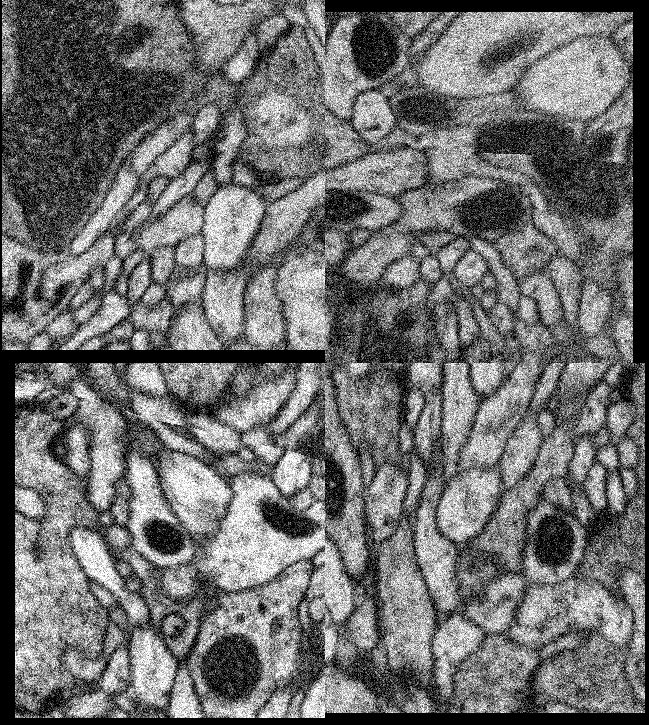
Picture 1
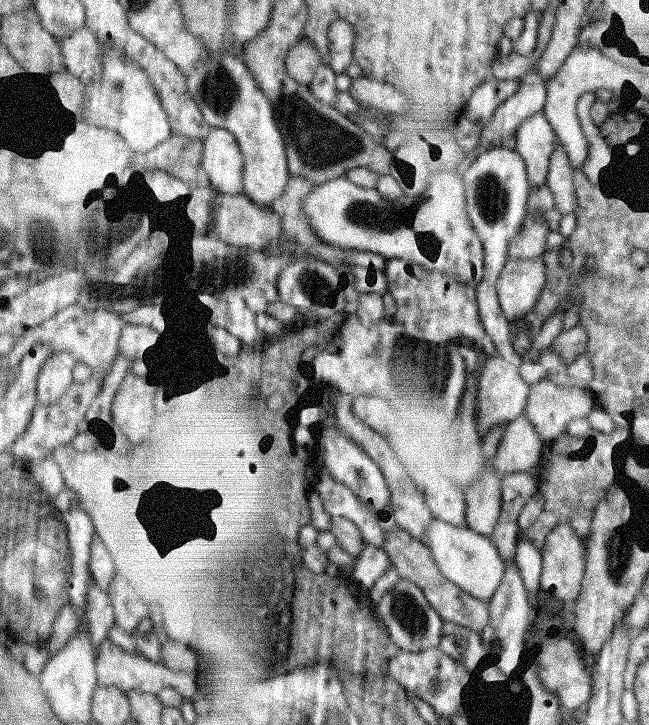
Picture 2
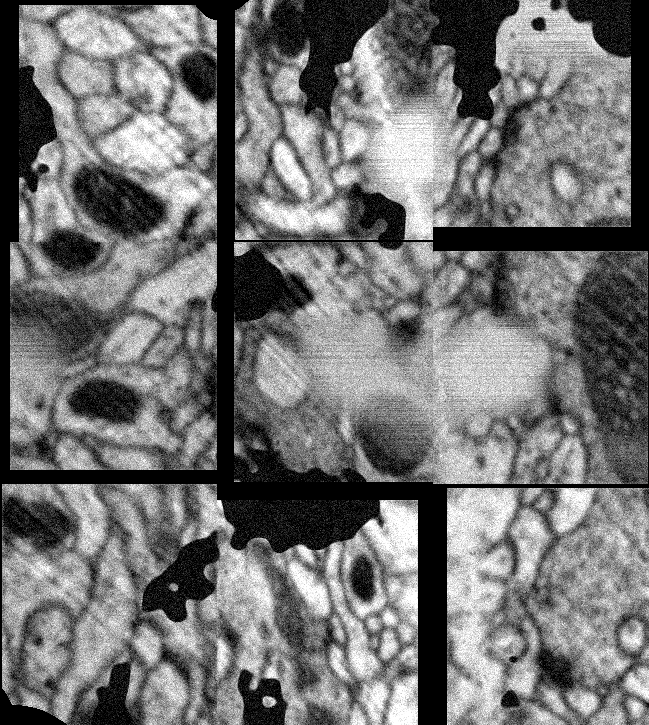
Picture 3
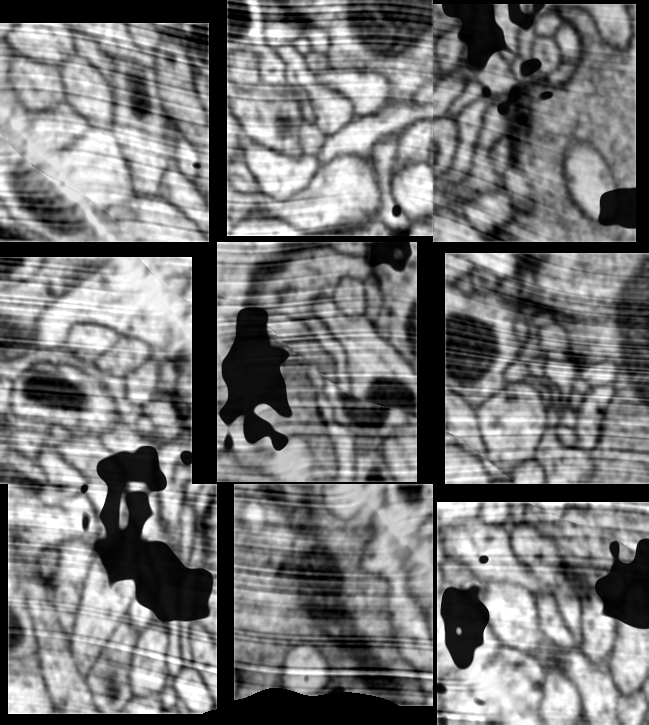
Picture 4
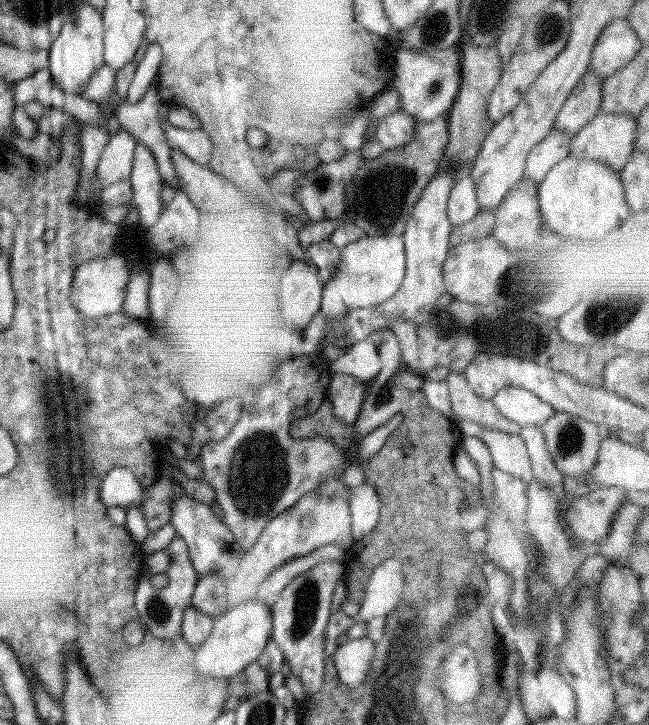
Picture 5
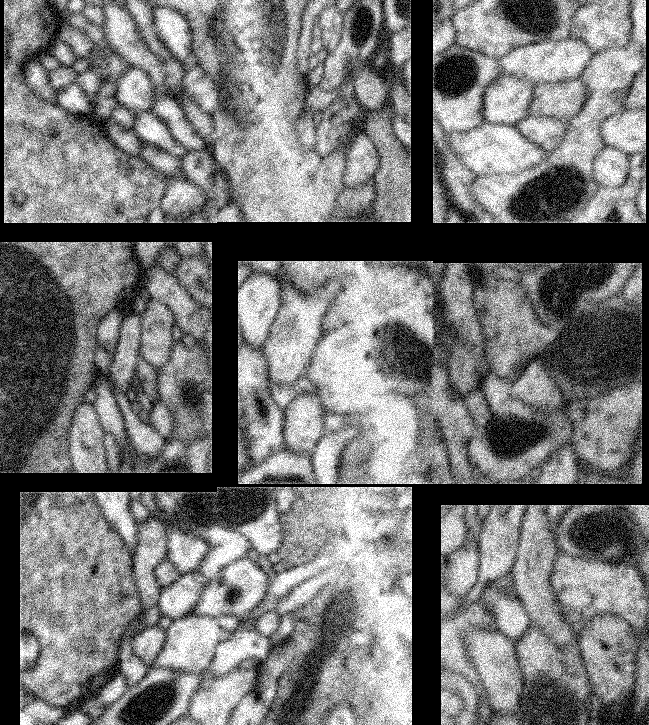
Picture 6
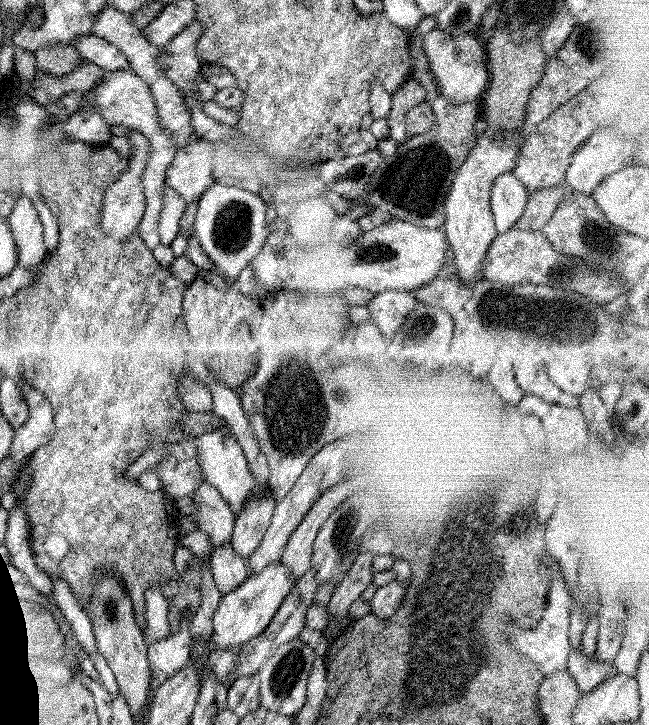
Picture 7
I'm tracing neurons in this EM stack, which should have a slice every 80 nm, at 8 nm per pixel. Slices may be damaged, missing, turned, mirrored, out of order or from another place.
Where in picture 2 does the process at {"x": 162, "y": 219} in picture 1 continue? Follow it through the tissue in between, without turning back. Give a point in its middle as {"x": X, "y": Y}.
{"x": 129, "y": 672}

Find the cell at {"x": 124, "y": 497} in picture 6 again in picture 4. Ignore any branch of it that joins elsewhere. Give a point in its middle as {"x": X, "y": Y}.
{"x": 596, "y": 399}

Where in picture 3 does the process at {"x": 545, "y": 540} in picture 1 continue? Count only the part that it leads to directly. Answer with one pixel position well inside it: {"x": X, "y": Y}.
{"x": 413, "y": 708}

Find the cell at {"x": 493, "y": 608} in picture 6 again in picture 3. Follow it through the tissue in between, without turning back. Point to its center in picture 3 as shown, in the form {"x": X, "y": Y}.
{"x": 147, "y": 646}

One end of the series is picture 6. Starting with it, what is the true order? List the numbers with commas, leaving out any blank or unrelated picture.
6, 3, 4, 5, 7, 2, 1

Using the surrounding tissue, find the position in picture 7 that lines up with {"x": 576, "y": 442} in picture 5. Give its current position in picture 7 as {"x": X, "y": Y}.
{"x": 638, "y": 420}

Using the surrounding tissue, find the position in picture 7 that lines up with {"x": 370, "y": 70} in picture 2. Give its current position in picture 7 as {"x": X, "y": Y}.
{"x": 353, "y": 116}

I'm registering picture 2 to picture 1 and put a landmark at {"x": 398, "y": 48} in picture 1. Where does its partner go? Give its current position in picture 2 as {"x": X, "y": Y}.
{"x": 188, "y": 79}

